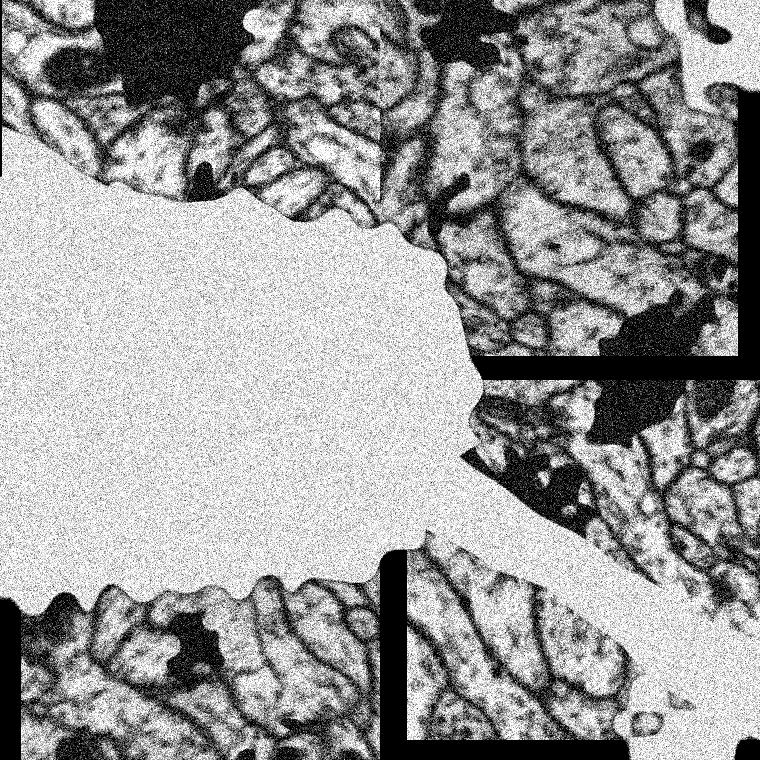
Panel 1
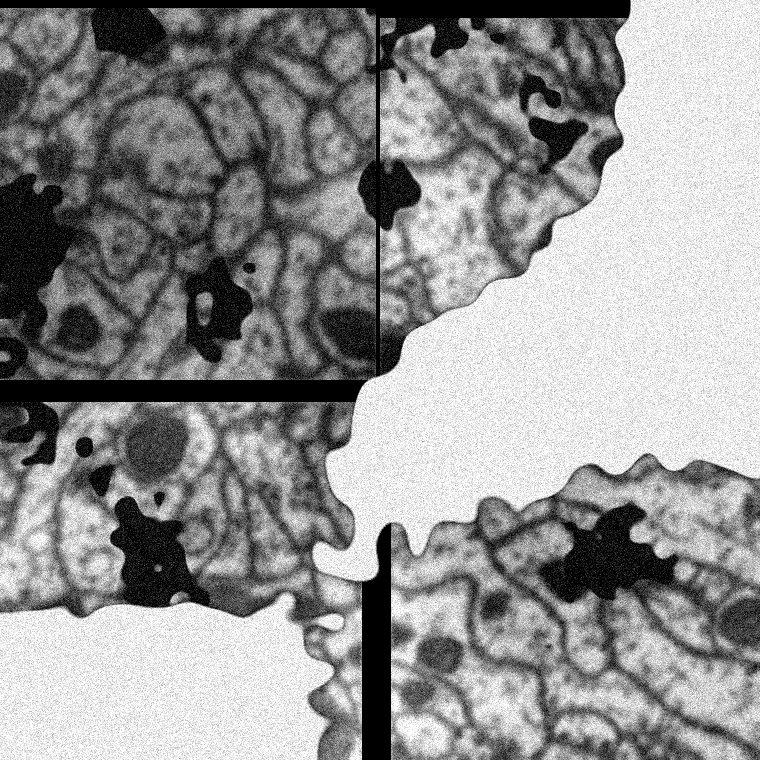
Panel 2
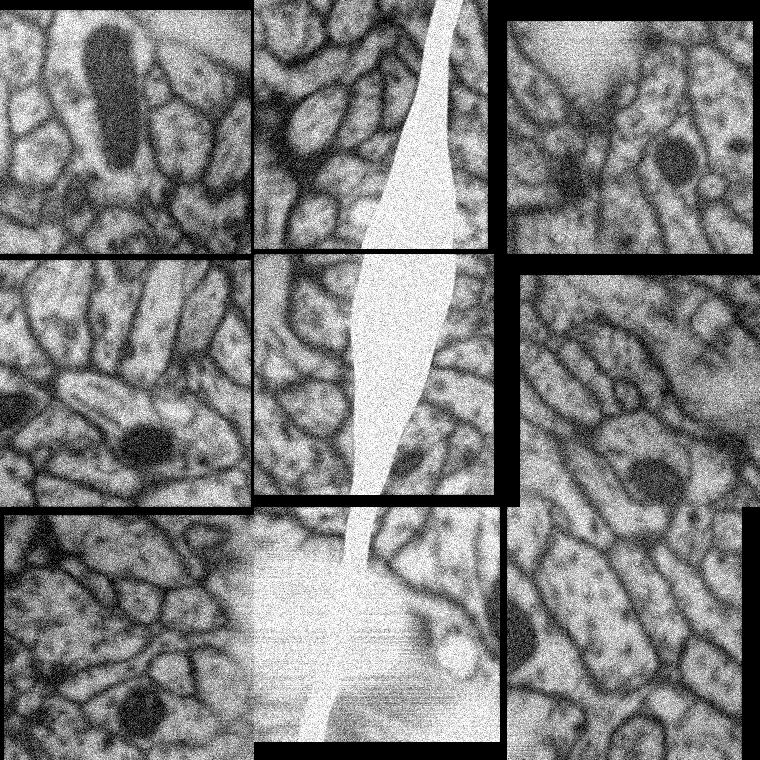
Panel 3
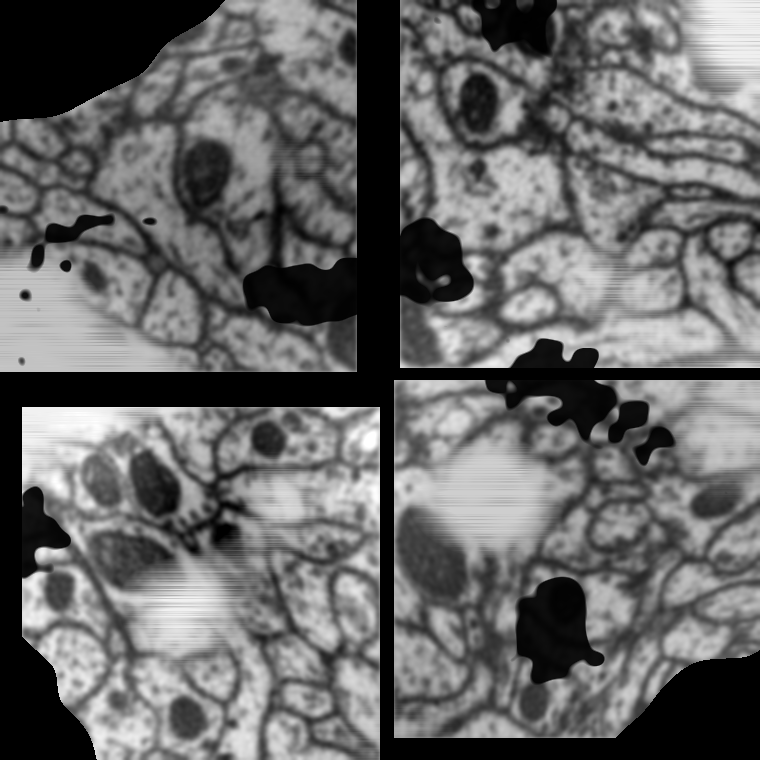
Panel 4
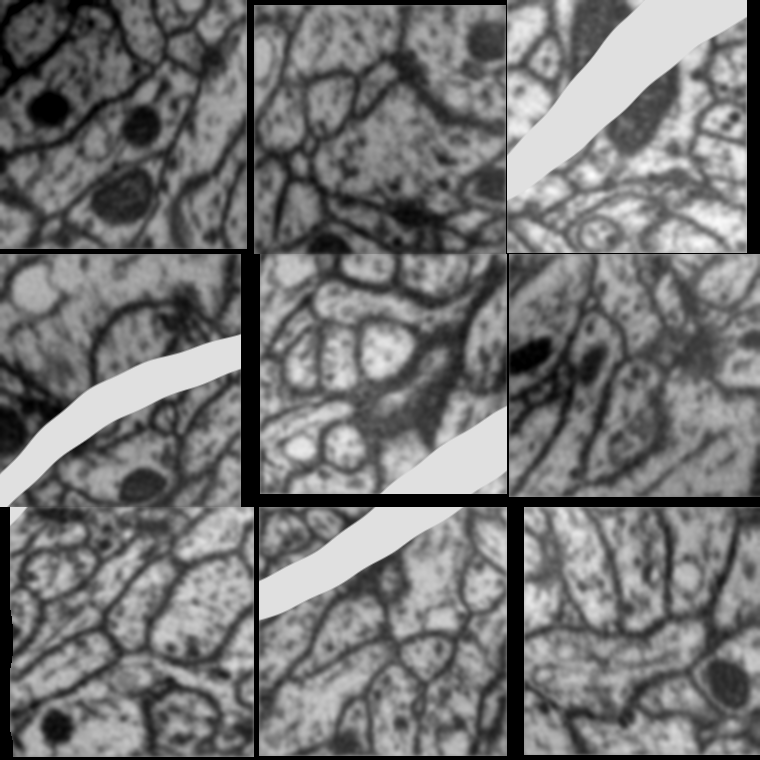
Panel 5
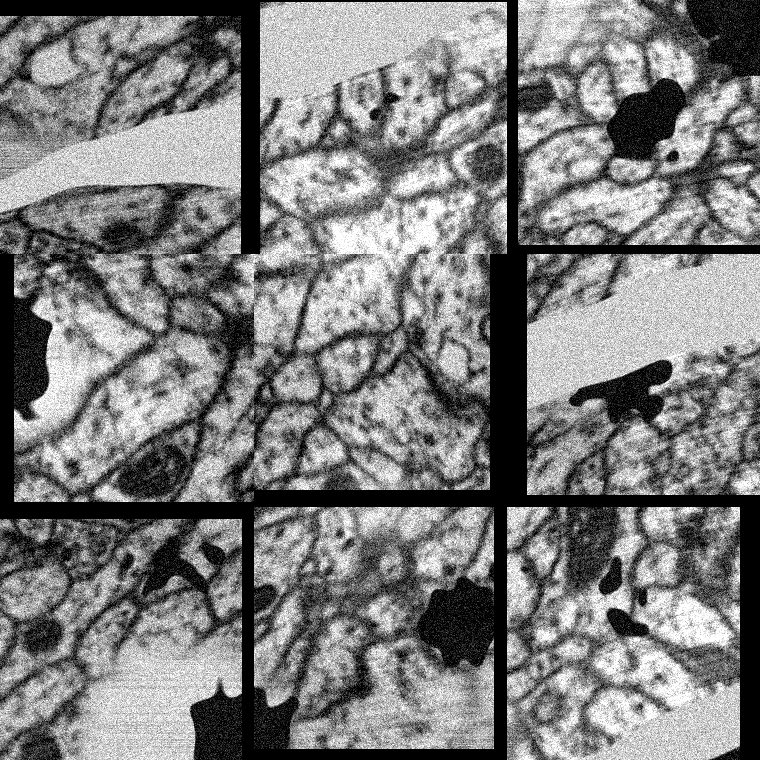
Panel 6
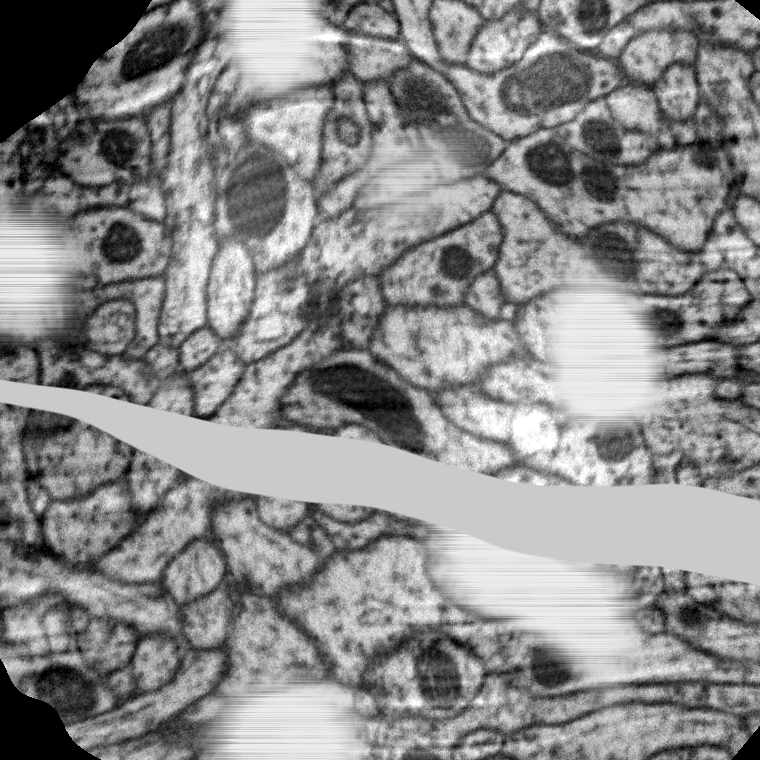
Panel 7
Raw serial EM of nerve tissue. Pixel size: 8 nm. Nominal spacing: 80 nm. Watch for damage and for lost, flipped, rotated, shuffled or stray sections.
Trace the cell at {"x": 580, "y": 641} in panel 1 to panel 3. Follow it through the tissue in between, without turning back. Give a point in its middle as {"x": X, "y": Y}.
{"x": 584, "y": 594}

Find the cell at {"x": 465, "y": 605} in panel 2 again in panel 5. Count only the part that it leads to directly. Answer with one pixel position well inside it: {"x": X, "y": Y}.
{"x": 155, "y": 115}

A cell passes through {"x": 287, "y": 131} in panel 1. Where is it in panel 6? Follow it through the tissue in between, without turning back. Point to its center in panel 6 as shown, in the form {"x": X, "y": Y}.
{"x": 706, "y": 454}

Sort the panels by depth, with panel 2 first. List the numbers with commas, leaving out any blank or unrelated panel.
2, 7, 4, 3, 5, 6, 1

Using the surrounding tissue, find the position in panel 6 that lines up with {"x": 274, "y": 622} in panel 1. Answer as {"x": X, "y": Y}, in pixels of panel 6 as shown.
{"x": 132, "y": 55}

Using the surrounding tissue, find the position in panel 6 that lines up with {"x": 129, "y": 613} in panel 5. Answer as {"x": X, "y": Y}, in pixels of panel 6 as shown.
{"x": 101, "y": 638}

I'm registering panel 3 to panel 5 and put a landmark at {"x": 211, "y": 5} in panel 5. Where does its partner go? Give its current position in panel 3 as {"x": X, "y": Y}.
{"x": 291, "y": 516}

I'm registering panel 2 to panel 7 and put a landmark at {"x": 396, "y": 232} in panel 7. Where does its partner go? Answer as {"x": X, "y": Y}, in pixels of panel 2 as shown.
{"x": 301, "y": 494}

